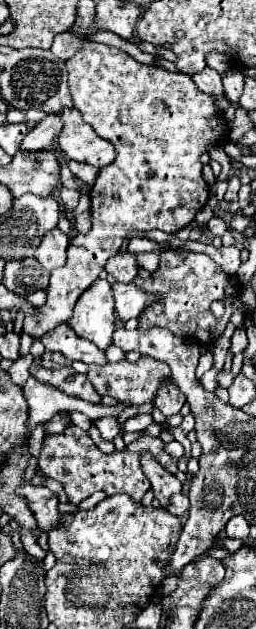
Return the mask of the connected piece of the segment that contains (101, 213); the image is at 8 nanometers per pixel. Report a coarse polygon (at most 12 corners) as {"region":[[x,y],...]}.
{"region":[[83,42],[75,108],[117,158],[91,188],[37,338],[73,316],[129,232],[207,204],[229,132],[187,74]]}

